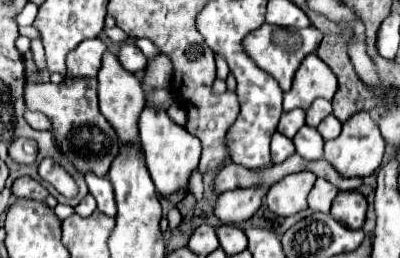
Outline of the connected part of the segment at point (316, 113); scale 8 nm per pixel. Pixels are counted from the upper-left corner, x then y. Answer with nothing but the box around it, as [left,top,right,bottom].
[307,99,331,127]

